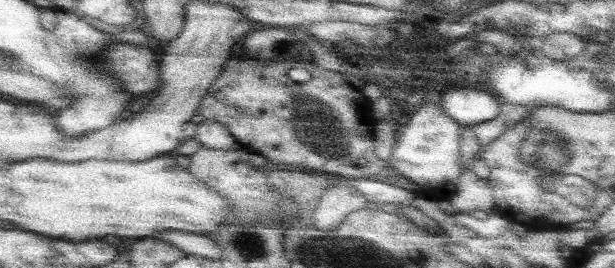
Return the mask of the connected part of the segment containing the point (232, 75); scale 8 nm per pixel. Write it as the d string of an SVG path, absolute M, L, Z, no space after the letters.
M232 55L227 62L223 65L222 73L219 74L219 78L211 85L211 89L207 91L207 95L203 97L203 102L200 104L198 114L203 115L205 119L215 119L220 123L226 125L229 128L230 133L234 136L234 139L244 147L244 150L250 151L251 153L263 153L267 160L269 161L269 167L280 167L280 169L284 169L284 167L288 169L306 169L306 171L316 171L328 173L336 173L336 177L340 177L341 179L346 179L349 181L350 179L374 179L376 181L380 180L386 183L390 183L390 185L396 185L396 187L402 187L402 189L408 189L408 191L412 191L412 193L418 194L420 192L420 186L416 185L413 181L410 181L410 178L404 177L401 173L398 173L392 165L390 165L389 161L384 161L378 157L378 154L375 150L375 141L374 141L374 123L370 123L370 121L374 121L374 115L372 115L372 101L369 100L362 93L361 89L357 89L350 82L348 82L347 78L342 75L340 72L337 72L336 68L320 68L314 61L310 63L305 63L304 61L299 61L298 66L301 68L305 68L311 74L311 78L308 82L299 83L293 81L288 74L292 65L296 64L286 64L286 63L271 63L268 65L265 62L258 61L257 59L248 59L247 57L236 57Z

